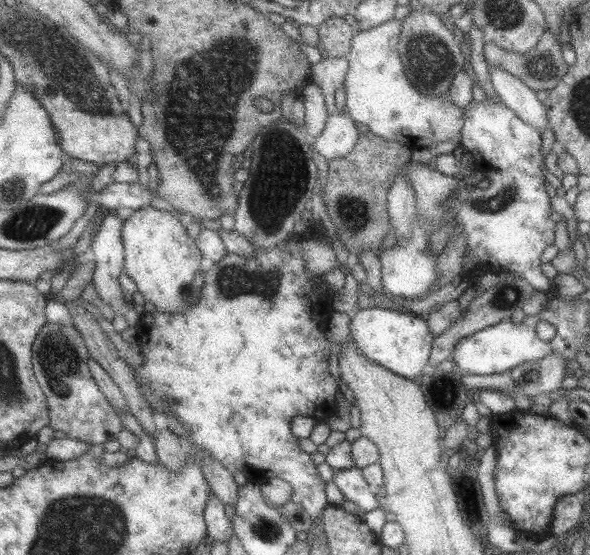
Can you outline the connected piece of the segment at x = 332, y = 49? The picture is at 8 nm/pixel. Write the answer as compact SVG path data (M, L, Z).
M342 17L327 18L319 24L317 30L319 42L316 48L322 48L326 53L322 58L346 56L354 32Z

